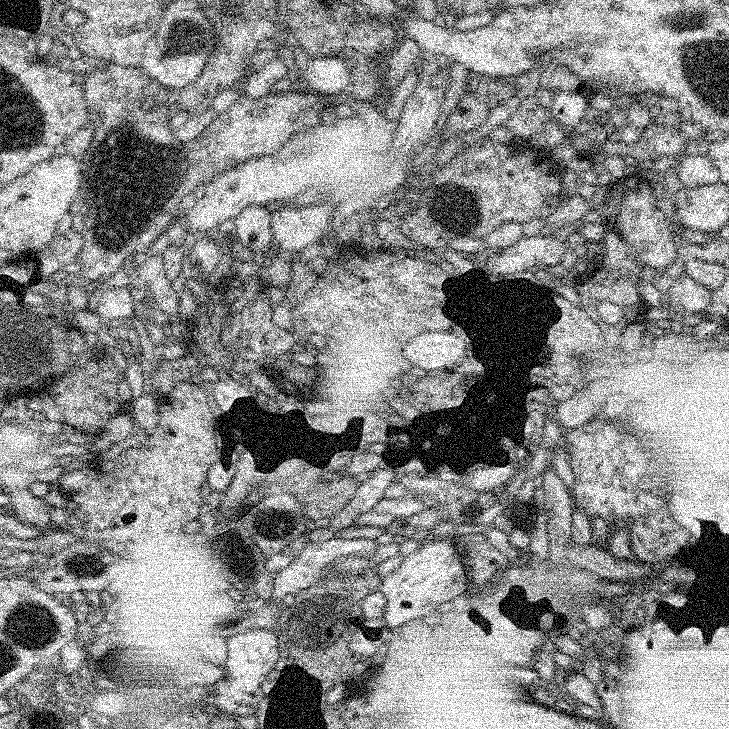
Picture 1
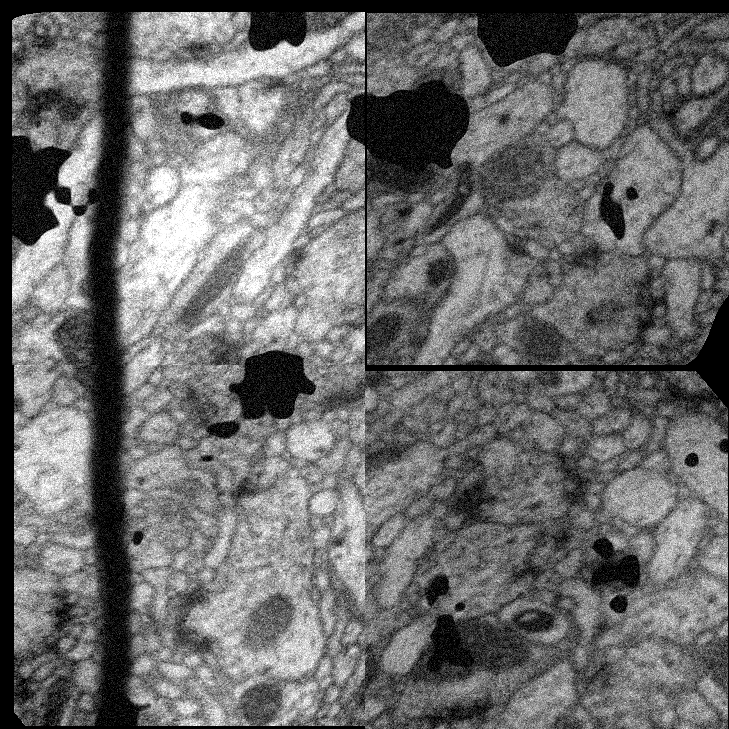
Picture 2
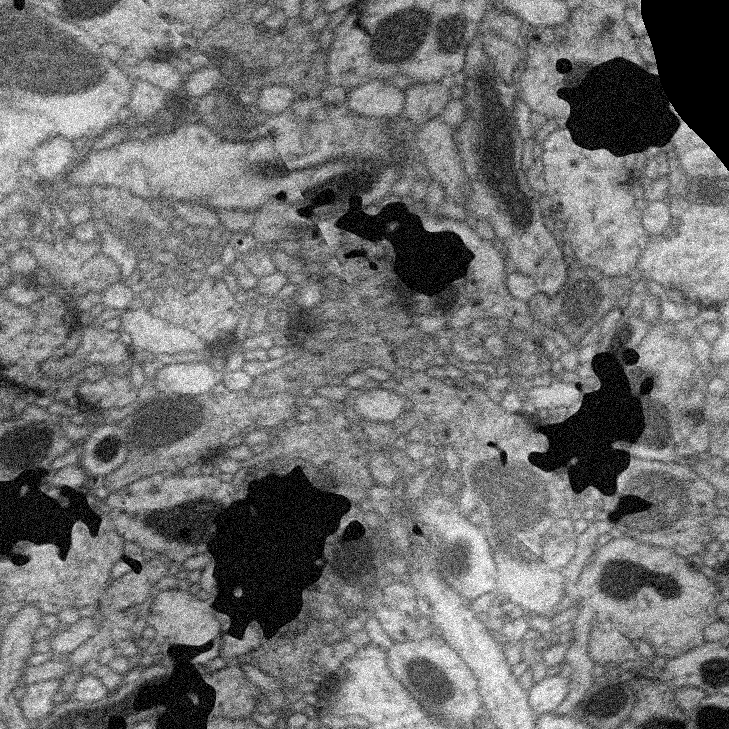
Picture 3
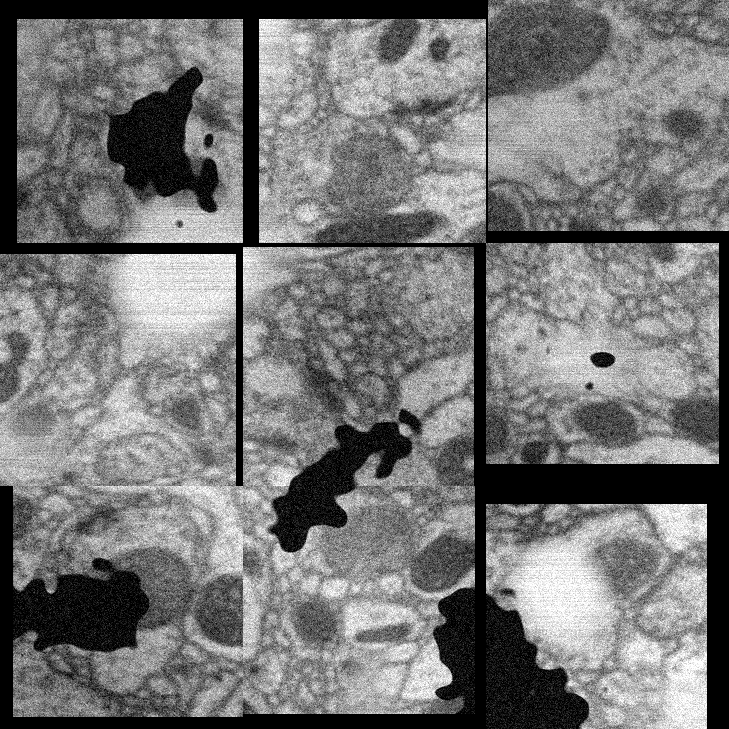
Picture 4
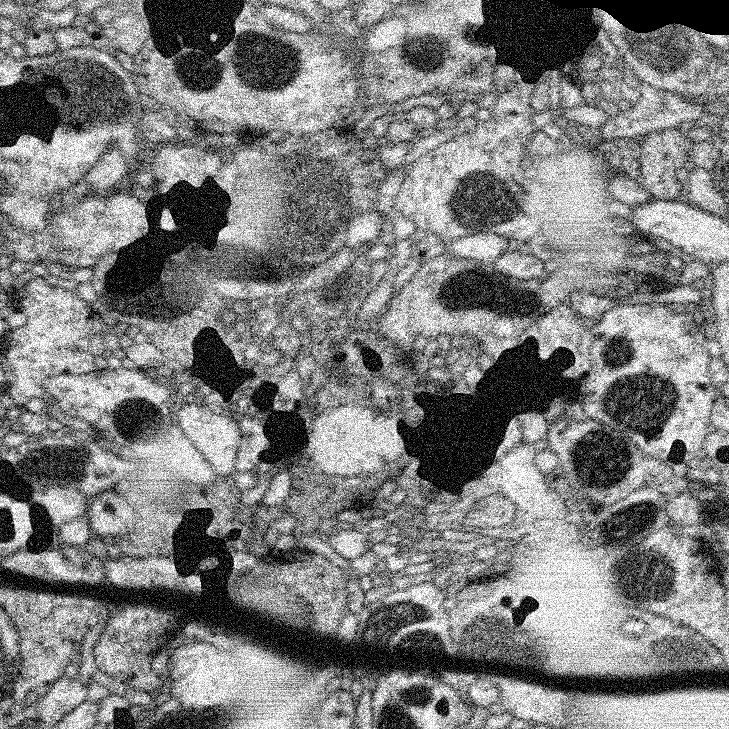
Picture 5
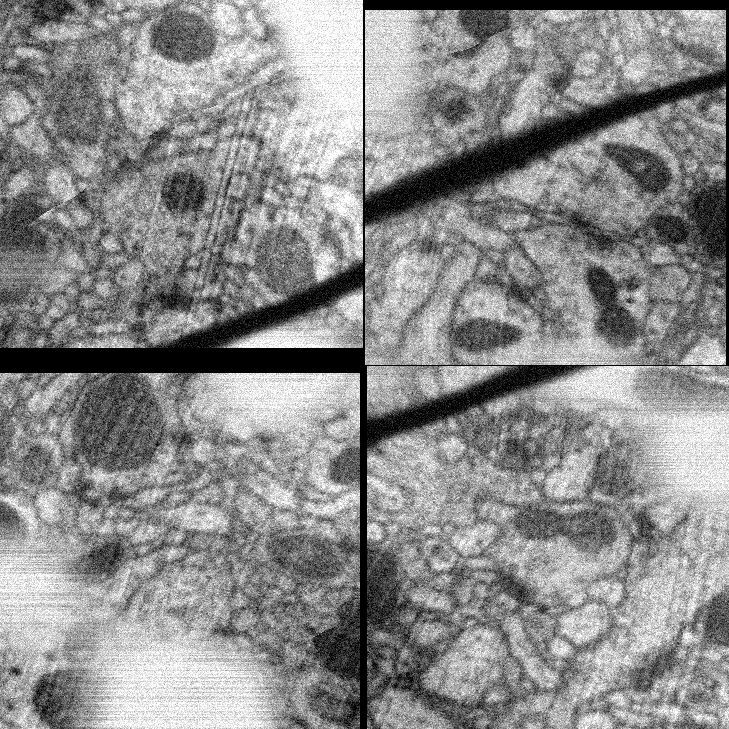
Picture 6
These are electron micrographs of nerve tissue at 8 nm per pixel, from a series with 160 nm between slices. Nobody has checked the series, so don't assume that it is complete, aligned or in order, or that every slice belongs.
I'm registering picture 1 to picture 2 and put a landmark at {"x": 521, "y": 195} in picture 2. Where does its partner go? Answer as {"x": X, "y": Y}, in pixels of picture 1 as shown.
{"x": 308, "y": 640}

